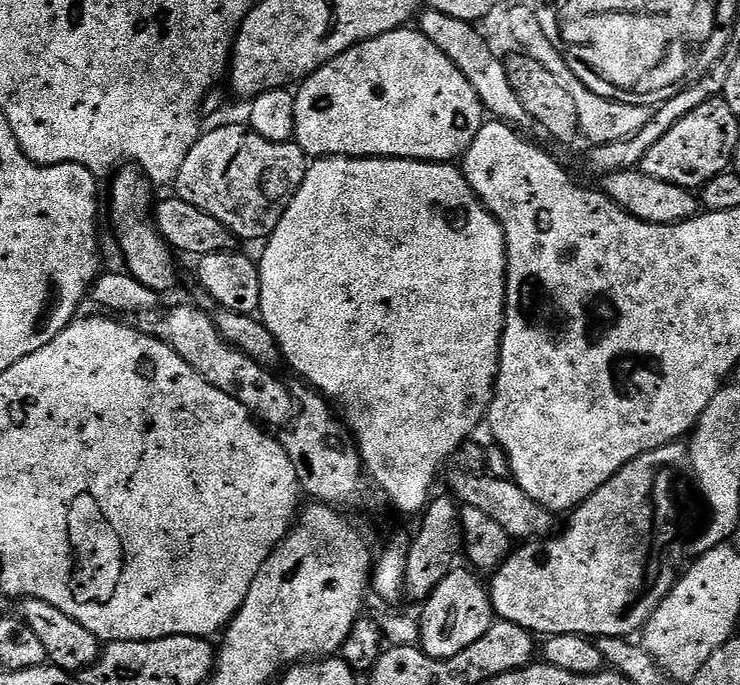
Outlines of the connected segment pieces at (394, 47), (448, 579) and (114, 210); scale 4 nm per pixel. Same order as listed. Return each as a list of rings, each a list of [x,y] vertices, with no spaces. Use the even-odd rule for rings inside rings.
[[[401,26],[394,29],[393,32],[363,40],[361,44],[355,44],[354,47],[347,48],[340,56],[329,60],[327,64],[320,65],[307,80],[295,89],[294,126],[296,131],[294,140],[295,143],[300,145],[300,151],[308,158],[347,156],[349,158],[395,158],[397,160],[452,162],[463,157],[469,146],[474,142],[478,130],[486,123],[486,115],[484,116],[484,108],[480,105],[479,95],[481,96],[481,93],[475,83],[430,38],[424,36],[415,27]]]
[[[453,567],[445,572],[436,583],[432,593],[423,601],[424,609],[420,612],[420,648],[426,648],[436,655],[448,655],[456,652],[471,639],[485,634],[494,621],[494,609],[489,589],[475,576],[475,571],[467,572],[464,568]]]
[[[126,164],[126,167],[122,168],[123,166],[114,174],[117,175],[110,186],[110,212],[114,234],[127,266],[125,269],[148,289],[164,294],[172,289],[176,282],[175,255],[168,242],[160,235],[155,223],[149,218],[152,188],[147,176],[133,164]],[[147,214],[148,219],[145,218]]]

